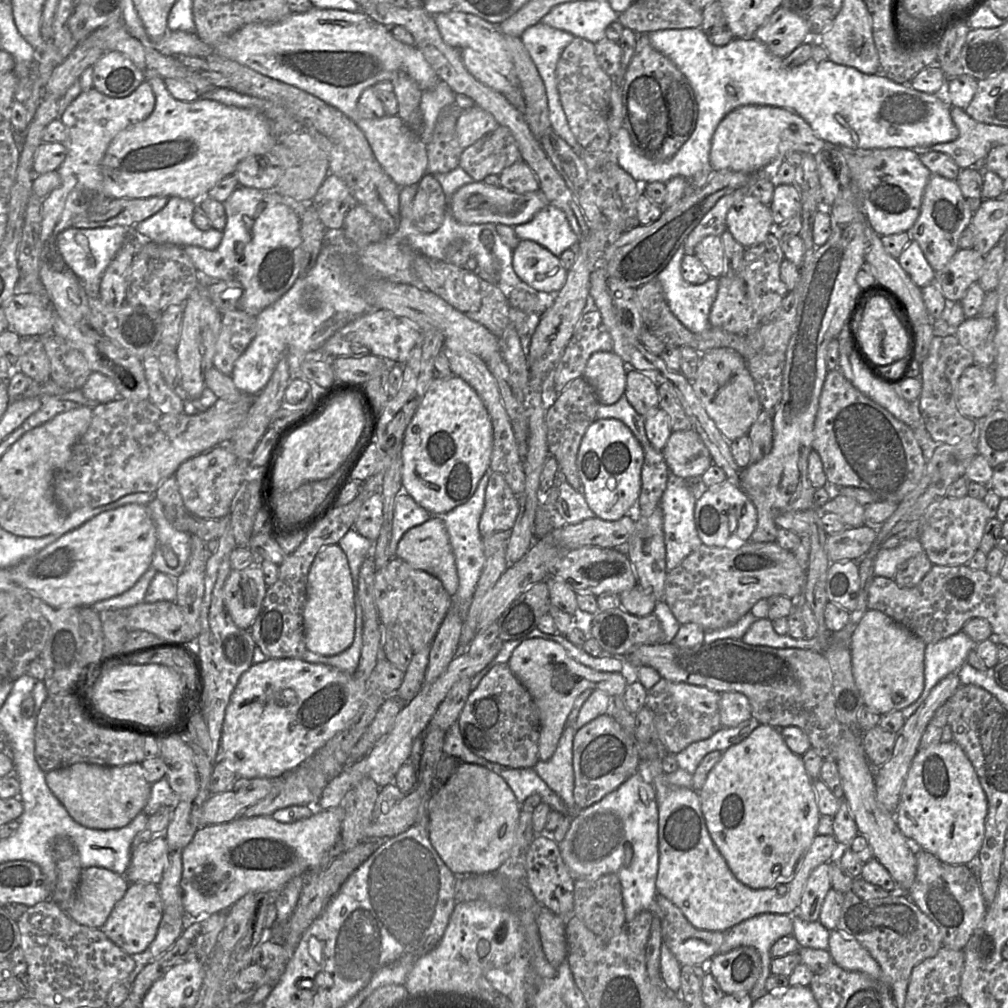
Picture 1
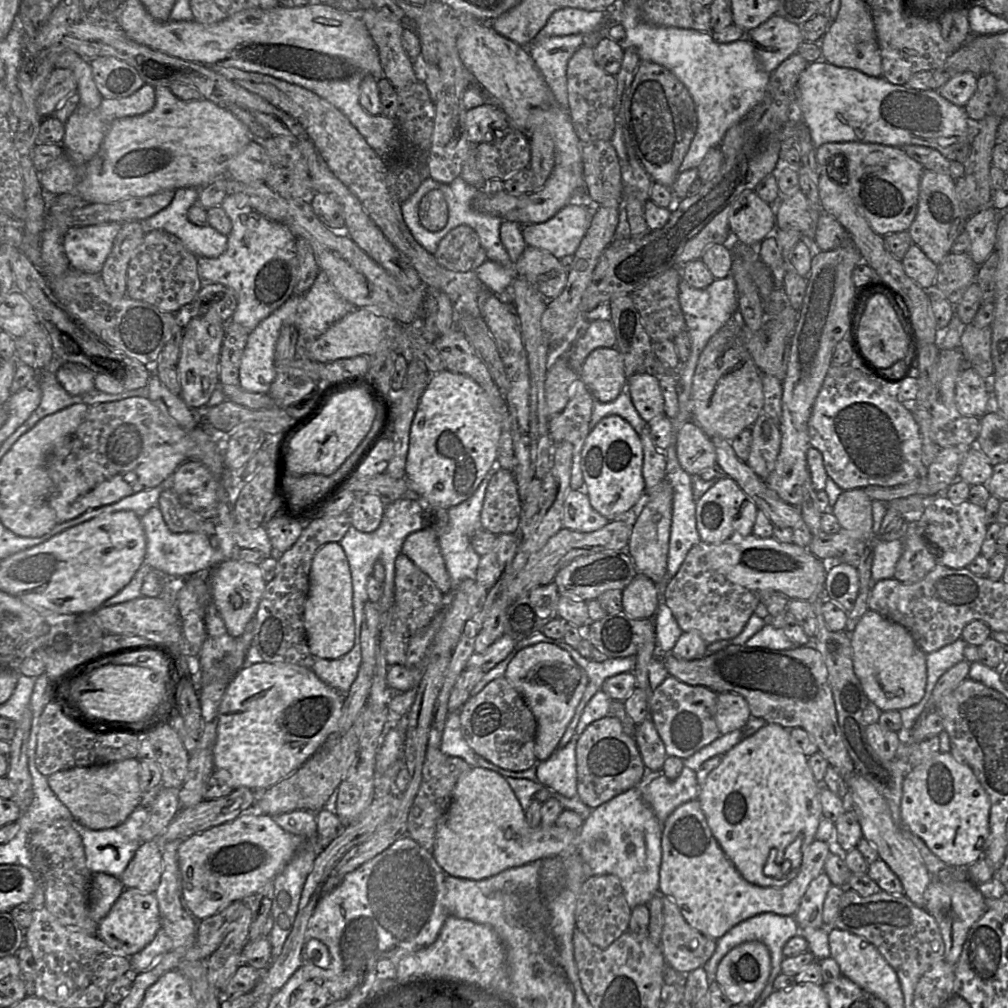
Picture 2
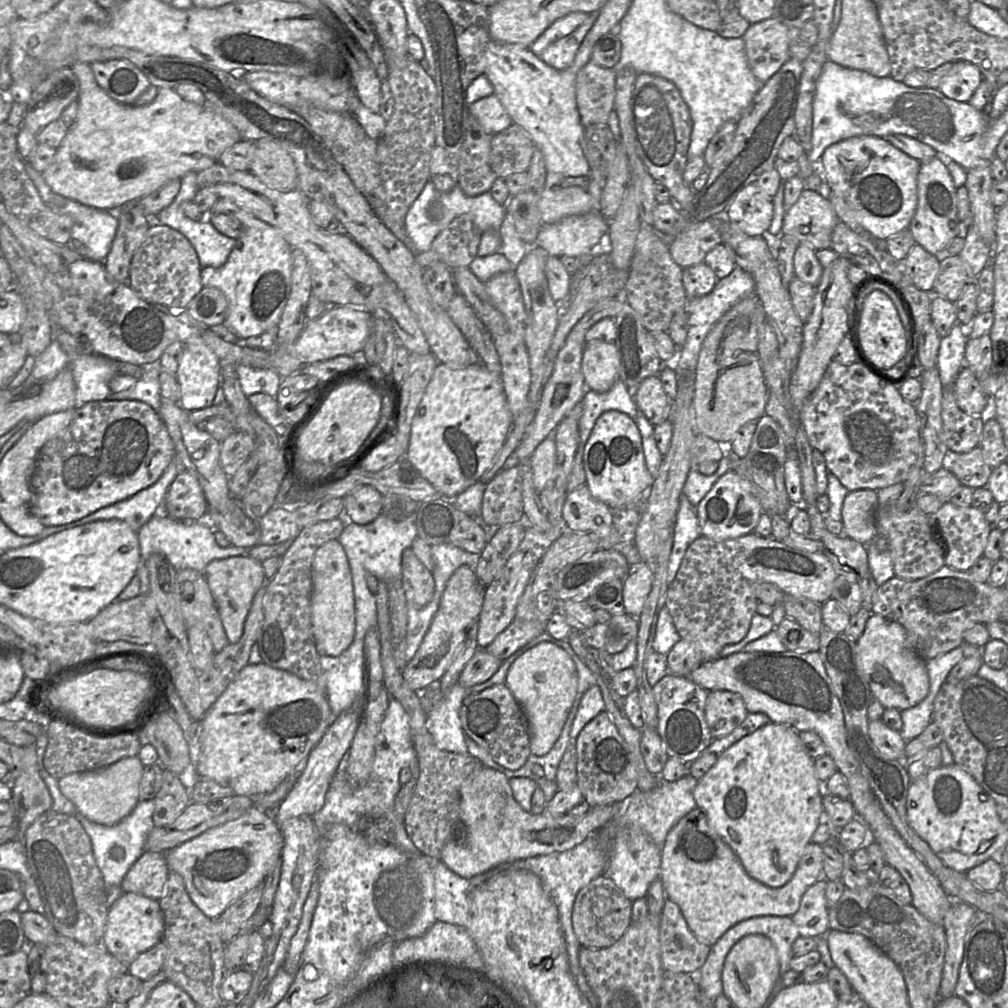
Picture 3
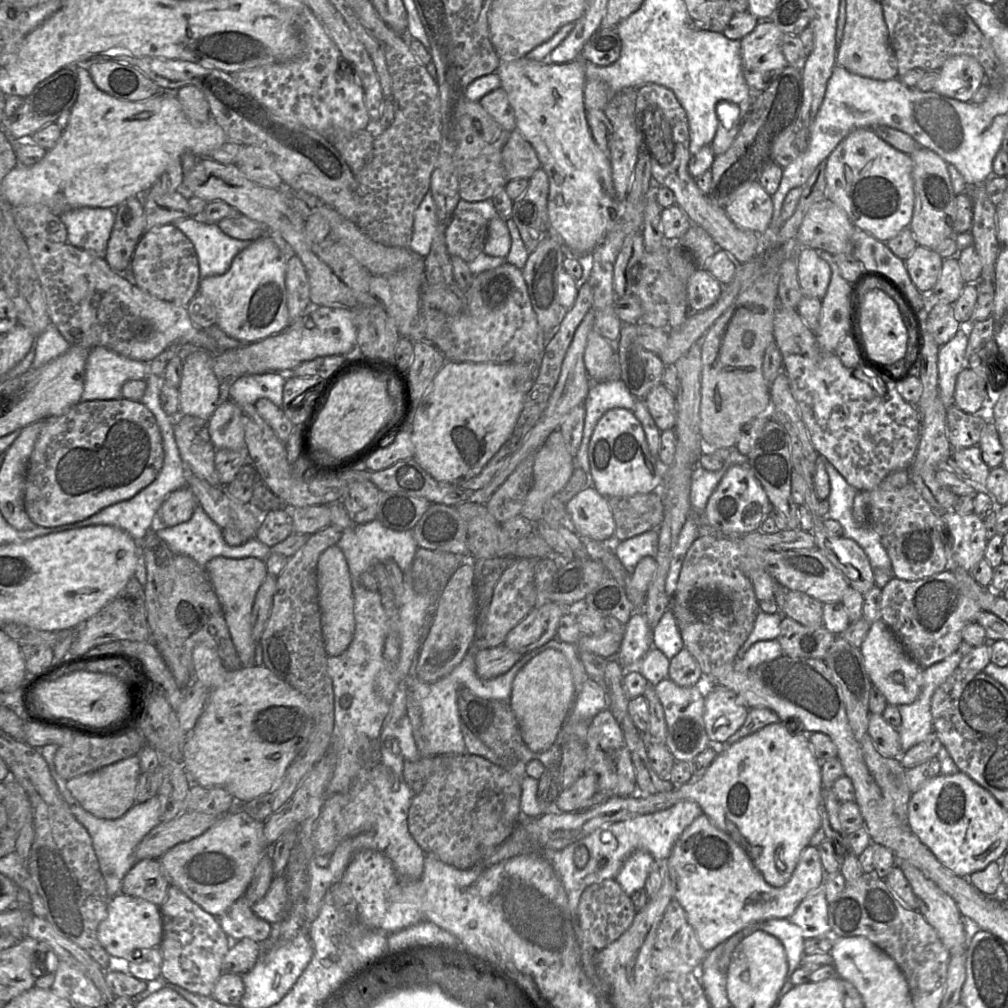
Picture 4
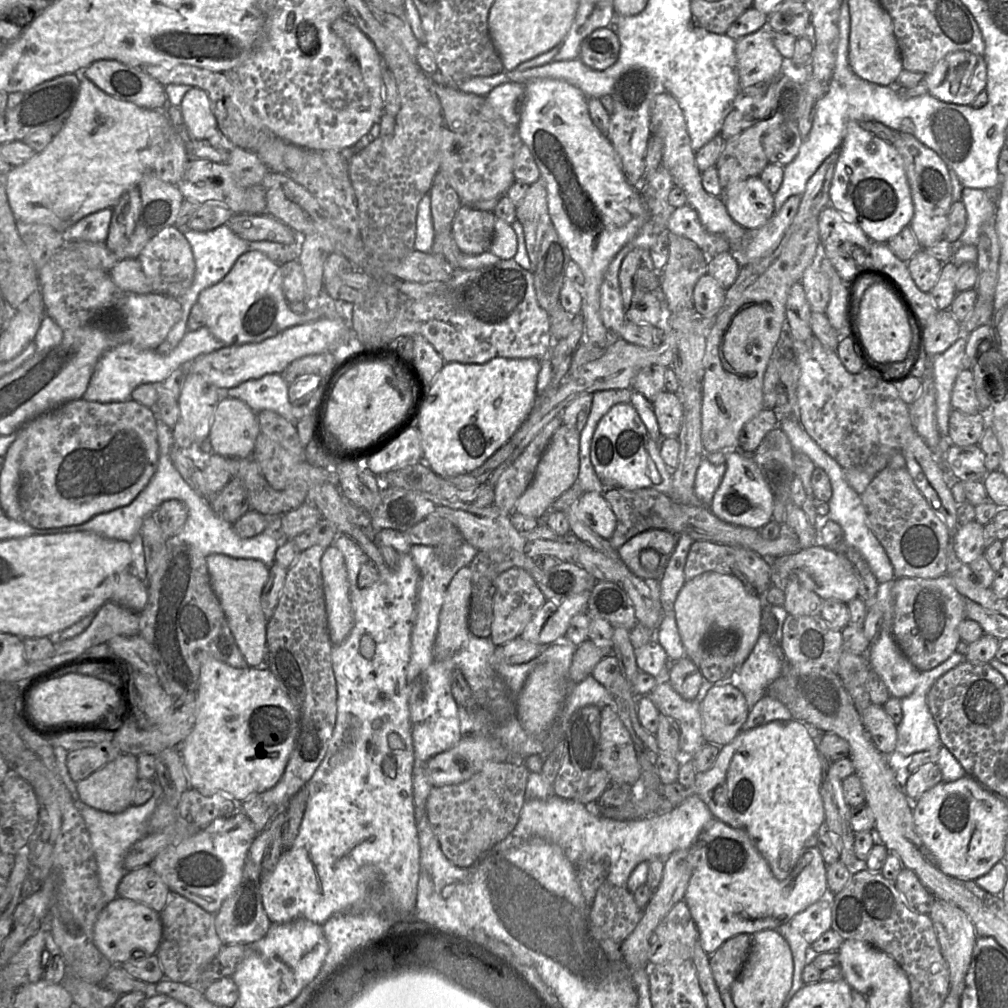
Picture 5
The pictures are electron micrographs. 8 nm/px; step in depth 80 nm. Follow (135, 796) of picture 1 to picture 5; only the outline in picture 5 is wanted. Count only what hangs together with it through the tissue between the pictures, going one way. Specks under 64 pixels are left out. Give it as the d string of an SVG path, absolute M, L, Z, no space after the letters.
M121 754L89 777L76 783L81 802L110 814L125 811L132 805L138 780L138 756Z

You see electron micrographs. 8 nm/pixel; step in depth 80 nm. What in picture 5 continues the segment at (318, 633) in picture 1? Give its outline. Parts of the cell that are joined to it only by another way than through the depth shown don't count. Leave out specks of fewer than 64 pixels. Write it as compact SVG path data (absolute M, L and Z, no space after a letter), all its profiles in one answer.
M333 544L328 546L320 566L328 634L335 646L346 639L354 625L347 570L341 551Z

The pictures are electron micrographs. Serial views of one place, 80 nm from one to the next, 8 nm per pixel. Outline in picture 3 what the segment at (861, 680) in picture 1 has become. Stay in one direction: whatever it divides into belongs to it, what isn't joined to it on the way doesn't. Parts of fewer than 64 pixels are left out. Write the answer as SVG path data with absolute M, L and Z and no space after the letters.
M872 613L863 634L856 641L857 667L868 682L872 695L887 708L900 711L914 707L929 692L926 660L912 647L906 629L898 622Z

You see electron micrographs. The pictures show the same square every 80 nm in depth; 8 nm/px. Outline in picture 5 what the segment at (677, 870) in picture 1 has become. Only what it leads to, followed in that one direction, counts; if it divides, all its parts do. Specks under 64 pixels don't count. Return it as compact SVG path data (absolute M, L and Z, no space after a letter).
M713 819L693 845L697 850L697 861L684 901L697 927L698 940L708 955L735 935L775 930L790 923L795 914L818 901L828 888L827 865L816 846L804 848L790 874L778 880L742 829Z

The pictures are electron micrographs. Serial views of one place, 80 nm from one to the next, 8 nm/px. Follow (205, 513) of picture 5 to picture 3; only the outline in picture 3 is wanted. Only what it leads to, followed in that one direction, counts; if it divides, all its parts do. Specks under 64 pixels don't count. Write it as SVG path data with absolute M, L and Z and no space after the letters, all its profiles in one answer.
M163 508L144 524L137 534L143 560L153 553L163 554L176 570L192 569L204 572L213 560L248 555L249 552L249 549L243 547L220 547L215 540L215 530L209 525L203 521L177 521L167 516Z

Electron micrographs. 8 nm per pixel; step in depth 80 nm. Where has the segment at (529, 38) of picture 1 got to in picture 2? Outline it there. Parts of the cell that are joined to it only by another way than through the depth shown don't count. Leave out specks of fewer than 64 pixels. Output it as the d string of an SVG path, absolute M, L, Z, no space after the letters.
M571 34L532 41L527 47L556 101L564 109L568 109L567 64L584 41L584 35Z

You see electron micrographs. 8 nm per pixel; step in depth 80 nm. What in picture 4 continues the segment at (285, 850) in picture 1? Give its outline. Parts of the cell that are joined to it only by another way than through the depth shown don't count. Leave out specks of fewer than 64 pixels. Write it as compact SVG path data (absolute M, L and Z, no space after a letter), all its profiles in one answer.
M233 809L221 816L202 835L190 841L177 844L166 851L159 858L159 862L170 884L181 889L206 912L219 917L234 901L244 894L252 881L257 865L268 850L264 837L264 825L265 823L253 819L242 809Z

